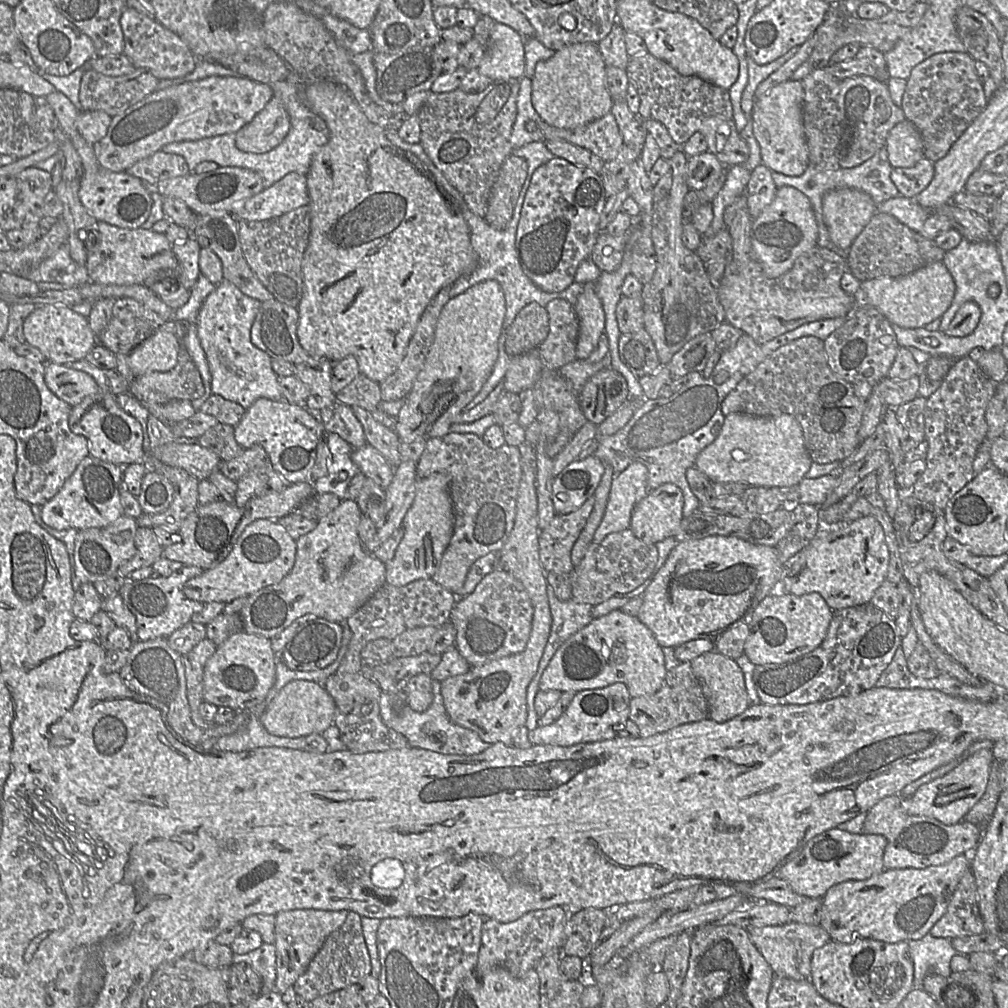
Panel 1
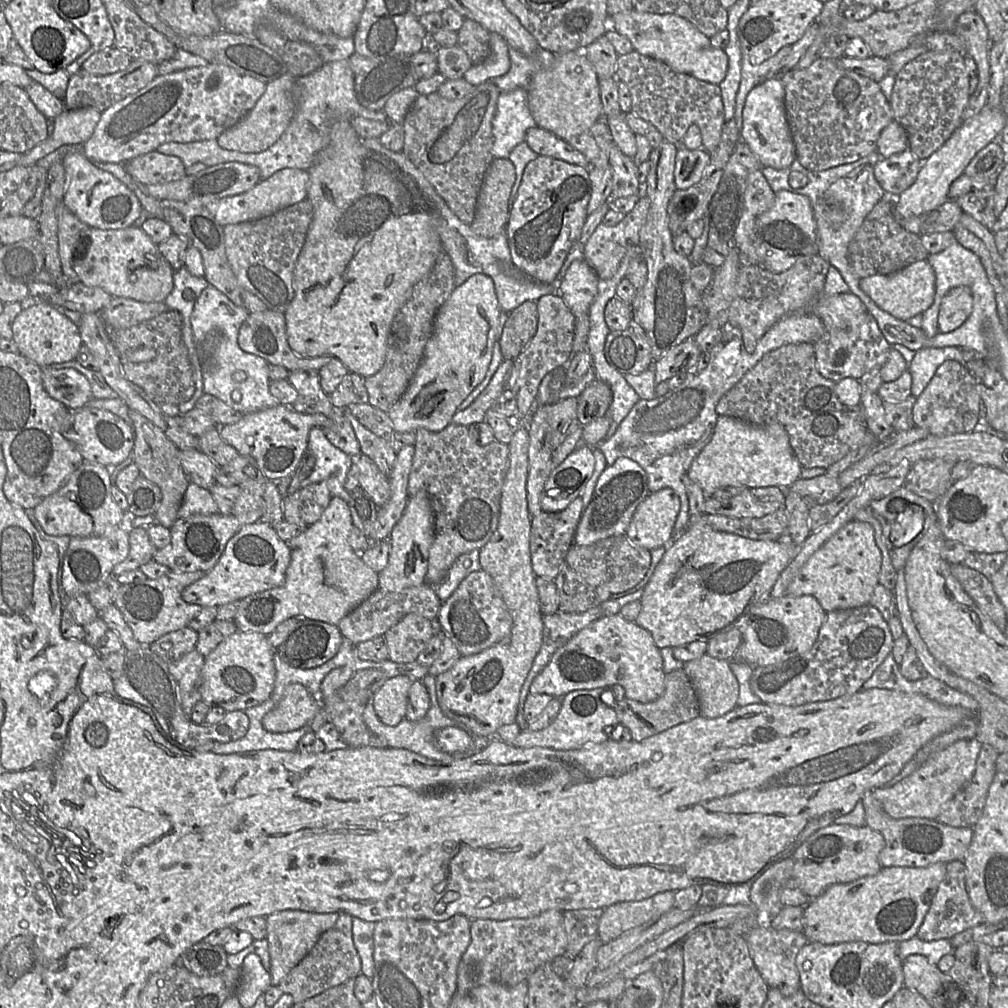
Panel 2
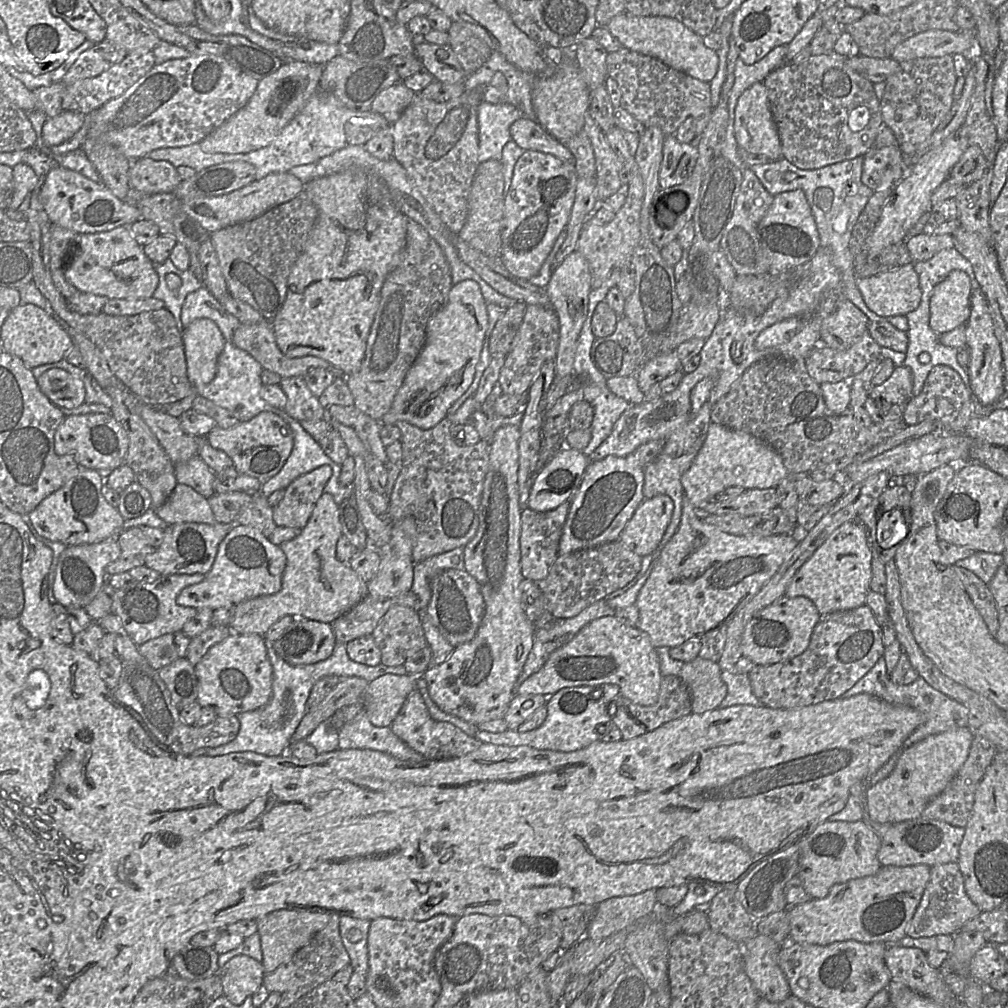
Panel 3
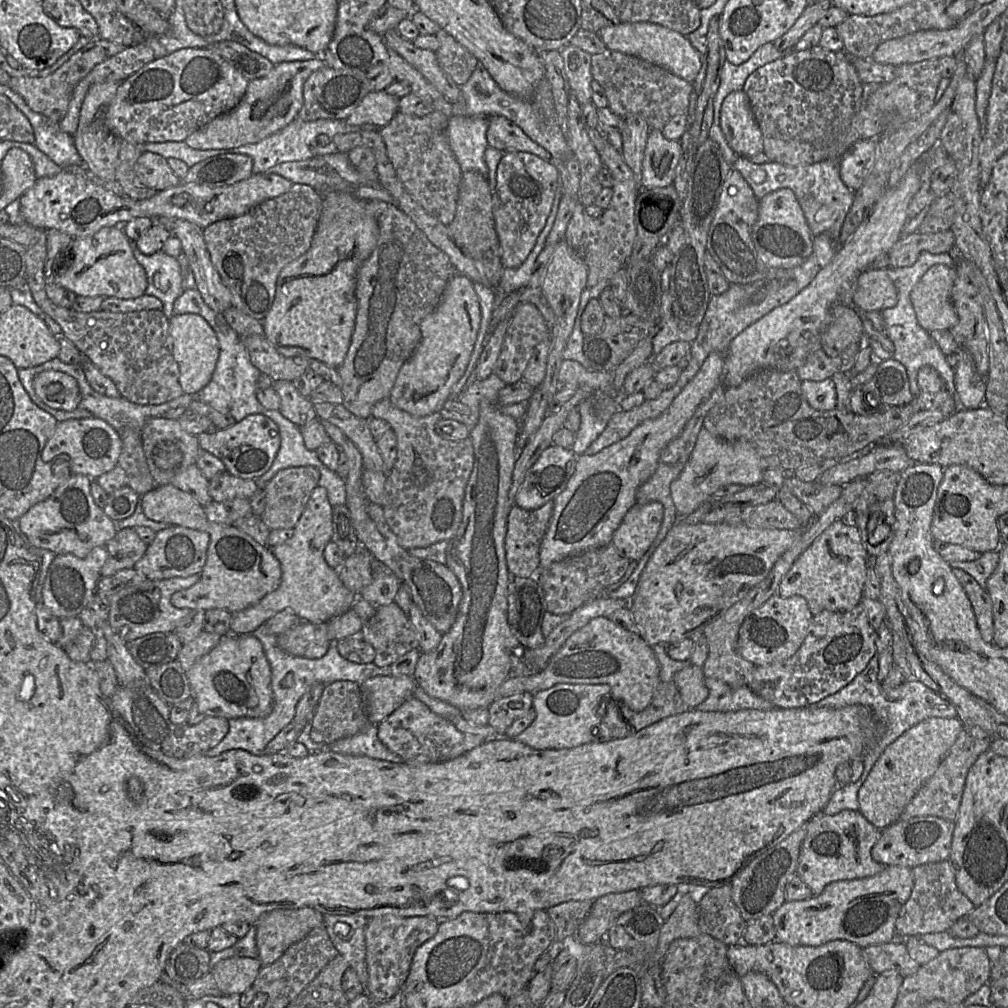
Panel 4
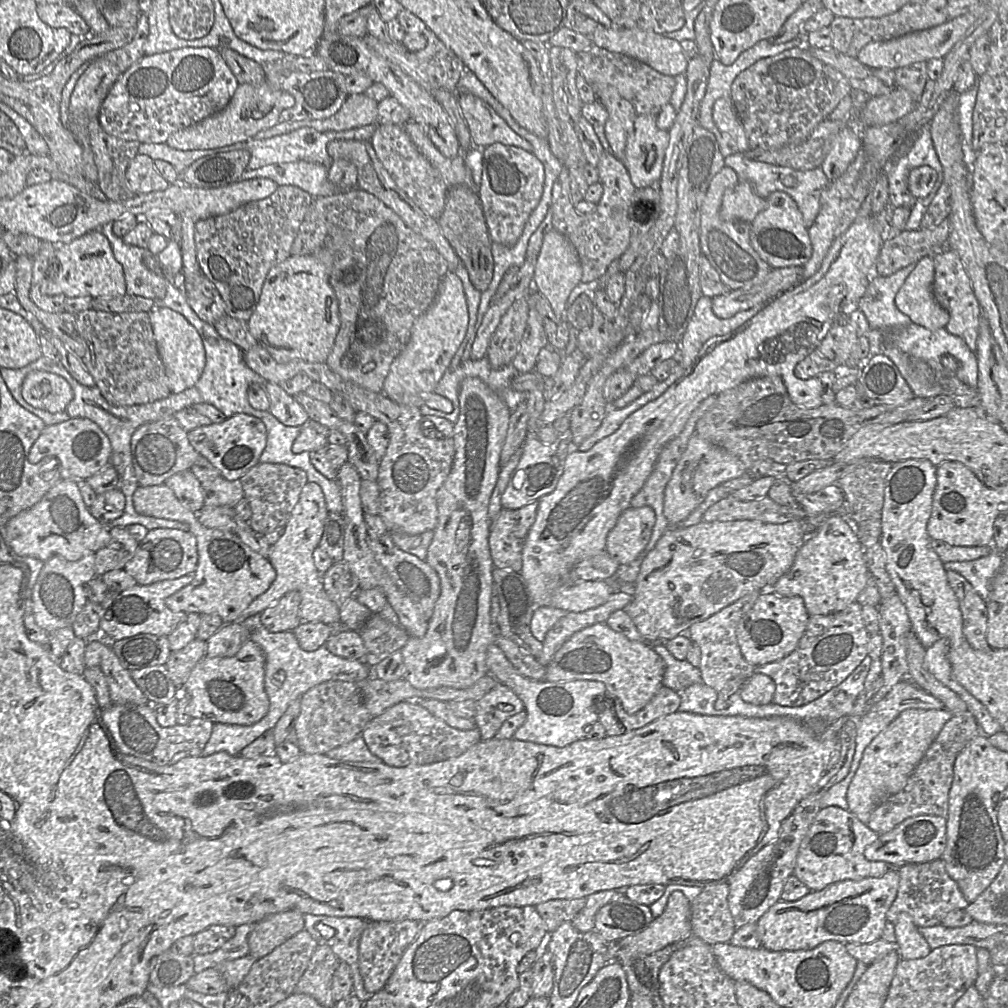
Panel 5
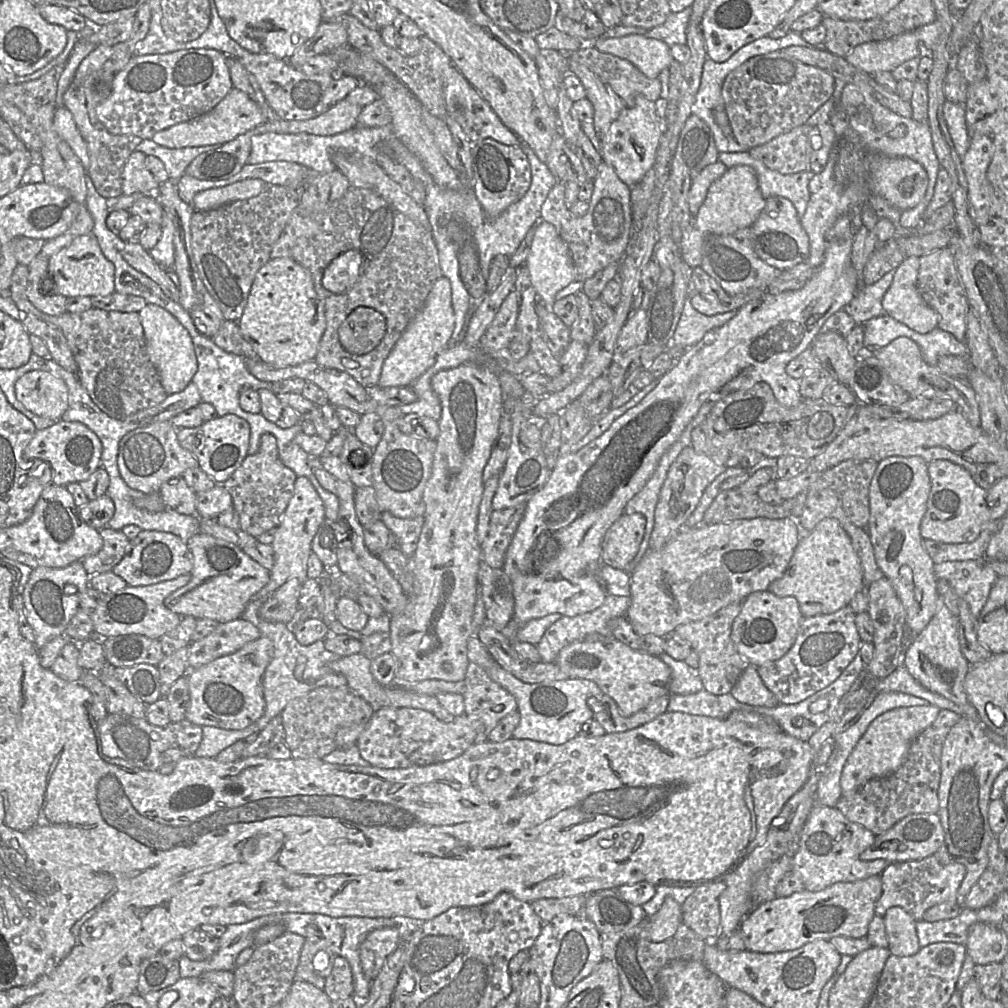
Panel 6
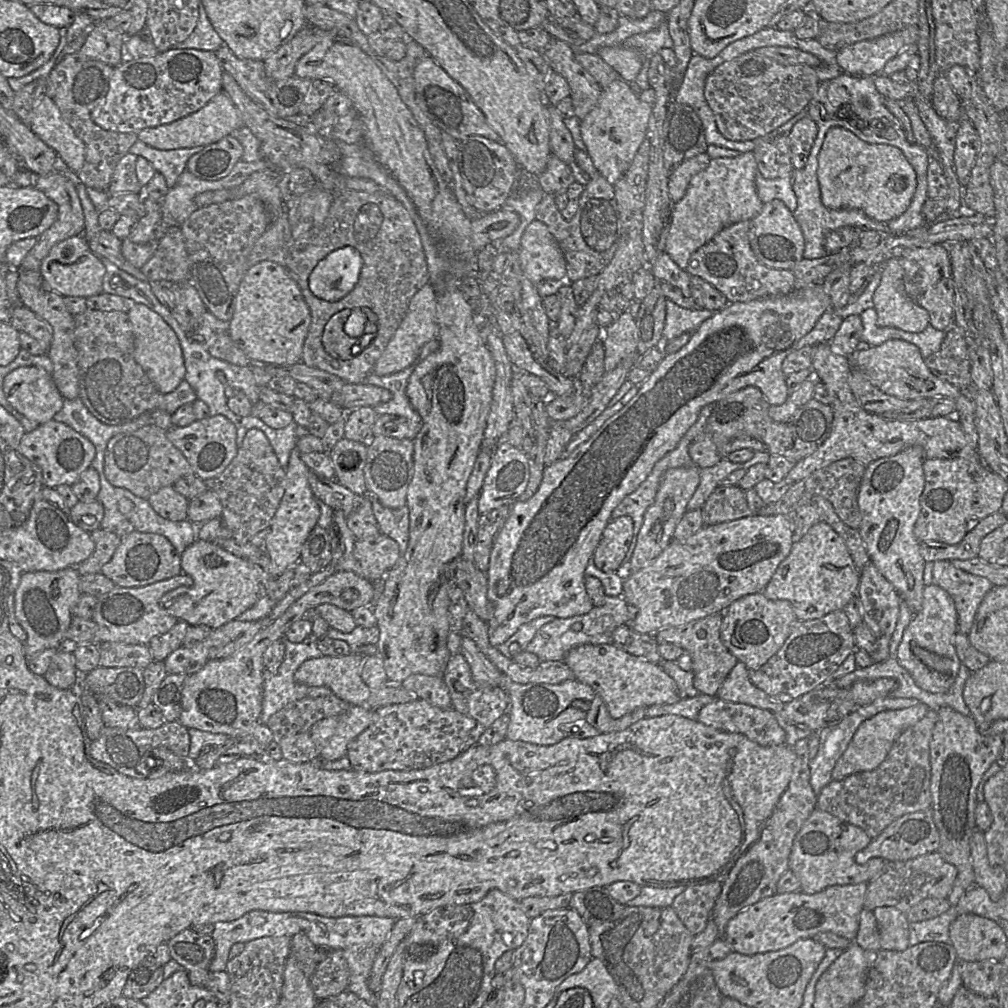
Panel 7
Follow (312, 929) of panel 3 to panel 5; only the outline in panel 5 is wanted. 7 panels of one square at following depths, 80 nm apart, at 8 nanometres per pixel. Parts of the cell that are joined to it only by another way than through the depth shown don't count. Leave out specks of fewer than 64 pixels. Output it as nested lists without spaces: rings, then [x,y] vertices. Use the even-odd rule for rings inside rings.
[[[288,910],[270,915],[257,922],[248,937],[250,954],[260,959],[286,940],[304,930],[303,913]]]

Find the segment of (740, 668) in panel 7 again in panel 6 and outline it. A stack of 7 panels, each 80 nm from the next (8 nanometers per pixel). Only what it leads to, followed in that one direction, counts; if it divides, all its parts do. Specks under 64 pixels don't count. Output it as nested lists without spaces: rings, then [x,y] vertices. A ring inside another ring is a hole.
[[[752,665],[742,672],[730,694],[737,701],[752,706],[775,707],[779,704],[759,676],[758,668]]]

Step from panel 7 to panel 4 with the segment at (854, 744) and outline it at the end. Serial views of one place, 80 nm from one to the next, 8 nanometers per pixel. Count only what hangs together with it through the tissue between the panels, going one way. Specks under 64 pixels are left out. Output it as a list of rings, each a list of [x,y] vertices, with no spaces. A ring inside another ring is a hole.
[[[931,717],[887,745],[859,788],[861,814],[879,830],[897,822],[906,805],[935,773],[963,729],[964,724],[959,718]]]

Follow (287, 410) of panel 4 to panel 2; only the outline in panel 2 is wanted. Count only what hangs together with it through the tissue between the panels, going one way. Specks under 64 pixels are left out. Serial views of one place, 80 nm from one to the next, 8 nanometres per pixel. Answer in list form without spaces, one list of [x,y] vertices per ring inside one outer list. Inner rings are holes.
[[[298,370],[290,373],[287,380],[298,393],[297,399],[291,407],[305,415],[323,414],[329,416],[333,405],[329,395],[321,387],[318,371]]]

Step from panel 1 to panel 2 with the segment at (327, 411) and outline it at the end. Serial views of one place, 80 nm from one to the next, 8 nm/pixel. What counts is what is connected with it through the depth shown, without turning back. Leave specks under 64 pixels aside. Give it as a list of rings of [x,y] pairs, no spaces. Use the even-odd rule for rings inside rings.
[[[333,406],[332,412],[326,417],[327,423],[322,430],[331,444],[351,457],[359,455],[359,442],[345,409]]]

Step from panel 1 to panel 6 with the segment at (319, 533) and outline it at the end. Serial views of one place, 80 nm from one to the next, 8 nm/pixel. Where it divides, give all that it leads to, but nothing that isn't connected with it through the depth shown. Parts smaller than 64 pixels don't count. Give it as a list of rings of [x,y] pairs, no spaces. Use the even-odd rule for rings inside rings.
[[[298,476],[294,485],[293,496],[275,528],[274,540],[271,544],[274,551],[274,565],[270,572],[270,581],[252,600],[266,601],[290,579],[296,578],[302,584],[308,580],[307,564],[312,553],[312,541],[325,520],[325,507],[320,495],[308,478]]]

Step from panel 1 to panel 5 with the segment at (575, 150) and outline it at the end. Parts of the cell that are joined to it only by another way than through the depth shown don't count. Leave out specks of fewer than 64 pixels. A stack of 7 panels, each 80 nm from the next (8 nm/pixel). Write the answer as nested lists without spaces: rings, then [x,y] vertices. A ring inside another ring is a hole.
[[[457,89],[454,93],[476,147],[501,143],[532,153],[532,144],[517,134],[490,105],[470,93],[460,93]]]

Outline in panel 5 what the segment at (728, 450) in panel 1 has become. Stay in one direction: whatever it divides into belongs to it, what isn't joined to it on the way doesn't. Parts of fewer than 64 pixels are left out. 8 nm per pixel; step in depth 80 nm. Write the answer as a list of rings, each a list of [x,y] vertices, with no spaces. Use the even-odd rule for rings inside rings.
[[[694,434],[664,491],[663,513],[670,527],[676,527],[685,520],[704,501],[711,489],[742,477],[746,472],[745,465],[736,456]]]

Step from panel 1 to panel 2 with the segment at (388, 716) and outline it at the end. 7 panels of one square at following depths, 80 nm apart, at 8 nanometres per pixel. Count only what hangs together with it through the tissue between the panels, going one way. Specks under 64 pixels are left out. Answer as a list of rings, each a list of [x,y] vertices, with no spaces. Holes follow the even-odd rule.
[[[427,674],[424,678],[421,679],[421,682],[426,687],[427,692],[429,694],[429,699],[430,699],[429,709],[426,715],[421,720],[412,722],[404,718],[397,725],[394,725],[394,726],[385,725],[377,717],[375,710],[373,708],[372,702],[371,702],[371,698],[370,698],[363,713],[363,719],[368,729],[372,733],[376,734],[377,736],[384,738],[387,742],[388,747],[390,748],[399,748],[399,749],[409,750],[409,751],[412,751],[416,754],[419,754],[421,756],[424,756],[432,760],[450,761],[452,759],[455,759],[456,757],[469,756],[483,749],[487,745],[489,740],[480,739],[479,737],[475,737],[473,735],[472,737],[474,740],[474,747],[471,750],[449,754],[449,753],[443,752],[437,747],[434,736],[435,736],[435,733],[440,729],[443,729],[445,727],[457,727],[466,731],[469,734],[471,734],[471,732],[465,725],[447,717],[441,711],[441,708],[437,701],[435,677]]]

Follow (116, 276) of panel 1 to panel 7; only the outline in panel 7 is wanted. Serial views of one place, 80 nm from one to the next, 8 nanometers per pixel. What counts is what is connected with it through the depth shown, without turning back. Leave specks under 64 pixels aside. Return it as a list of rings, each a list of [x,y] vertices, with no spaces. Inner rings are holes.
[[[84,235],[73,236],[56,244],[40,265],[42,288],[63,297],[90,297],[103,293],[102,283],[106,268],[102,260],[94,254]]]

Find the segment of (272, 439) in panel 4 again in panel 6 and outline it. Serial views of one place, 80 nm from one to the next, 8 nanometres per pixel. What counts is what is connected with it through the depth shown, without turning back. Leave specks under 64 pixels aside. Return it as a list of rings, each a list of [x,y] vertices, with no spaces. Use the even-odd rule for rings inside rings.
[[[227,414],[205,421],[193,428],[177,428],[180,445],[191,452],[198,466],[208,474],[216,484],[223,484],[241,466],[250,455],[251,430],[249,423],[237,415]]]

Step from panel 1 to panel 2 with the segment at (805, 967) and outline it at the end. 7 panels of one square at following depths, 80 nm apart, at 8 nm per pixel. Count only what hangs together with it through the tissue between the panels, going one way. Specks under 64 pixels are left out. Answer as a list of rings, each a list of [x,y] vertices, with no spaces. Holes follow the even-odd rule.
[[[763,924],[746,934],[745,940],[754,965],[769,988],[777,988],[786,996],[800,989],[799,973],[795,963],[796,956],[803,946],[811,943],[803,932],[788,929],[777,930]]]

